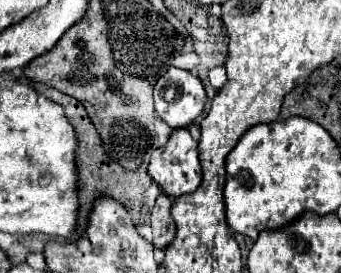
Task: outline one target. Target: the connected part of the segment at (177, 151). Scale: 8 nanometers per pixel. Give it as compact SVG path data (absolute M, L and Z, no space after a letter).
M188 129L172 131L168 143L152 153L148 173L170 197L192 193L200 185L198 141L192 139Z

